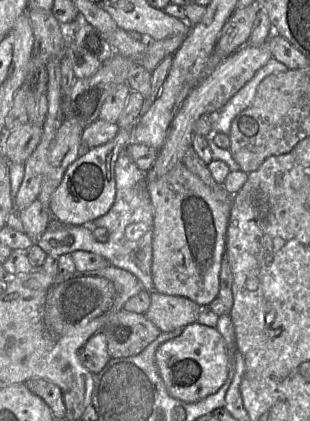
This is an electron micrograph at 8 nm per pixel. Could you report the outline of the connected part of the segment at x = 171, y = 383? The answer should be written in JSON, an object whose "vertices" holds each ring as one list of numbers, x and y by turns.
{"vertices":[[197,322,185,326,180,336,163,343,155,359,168,393,186,403,195,403,216,393,228,376,228,353,223,337,215,327]]}

